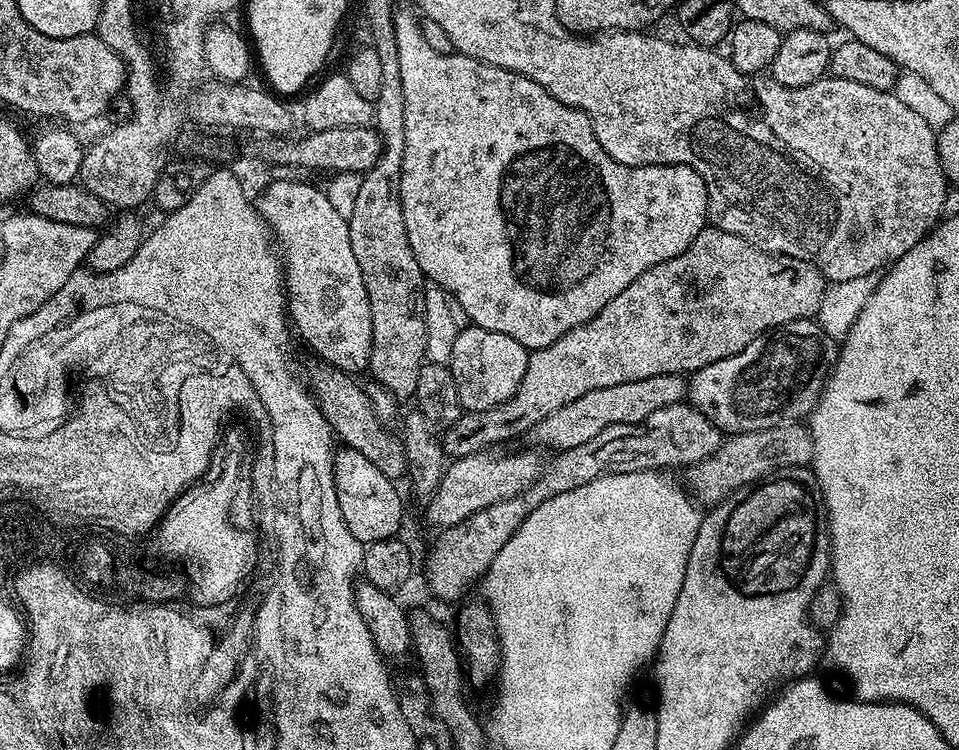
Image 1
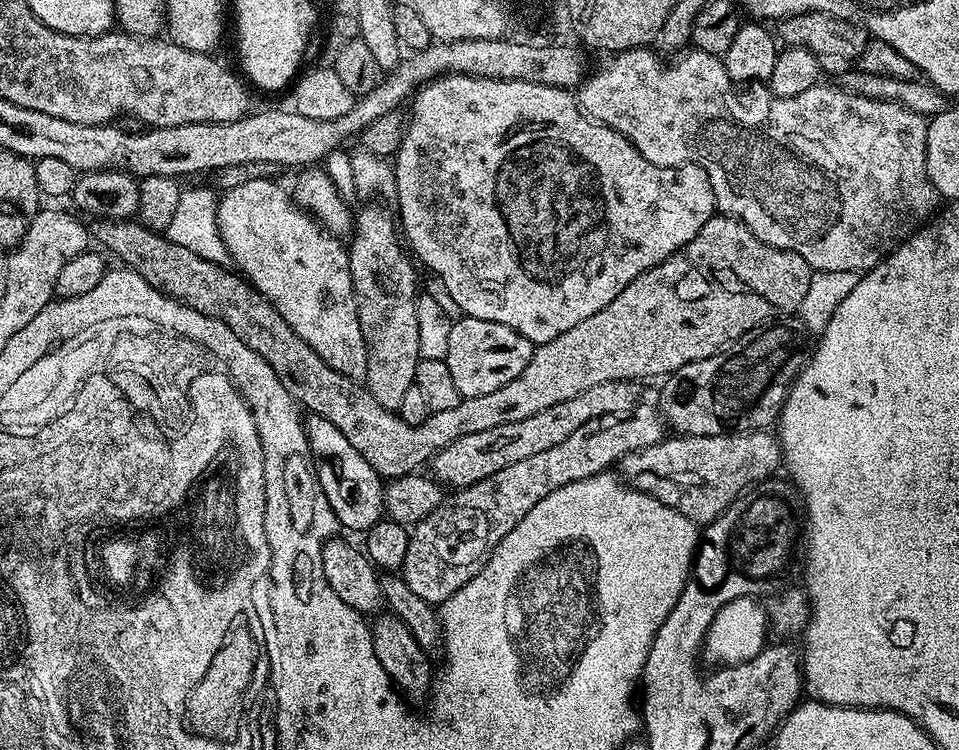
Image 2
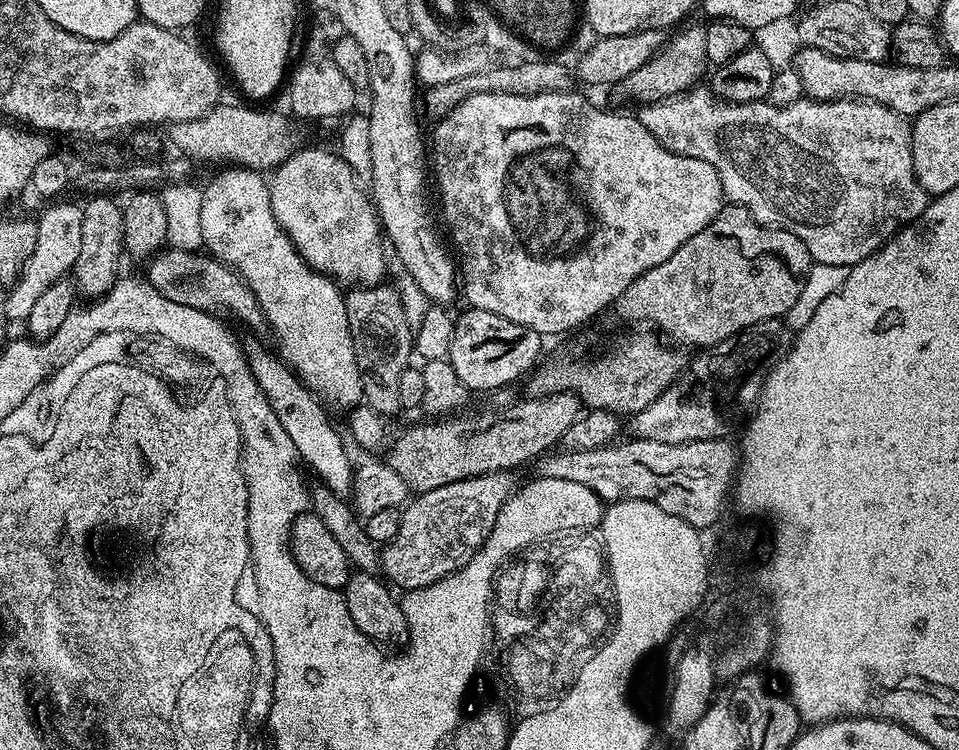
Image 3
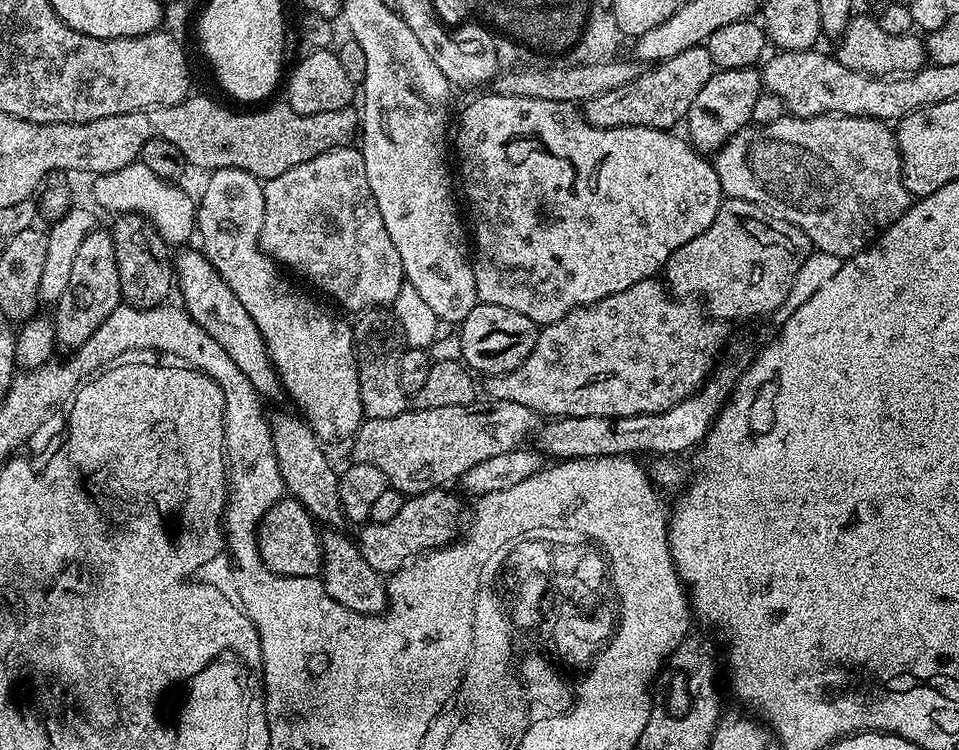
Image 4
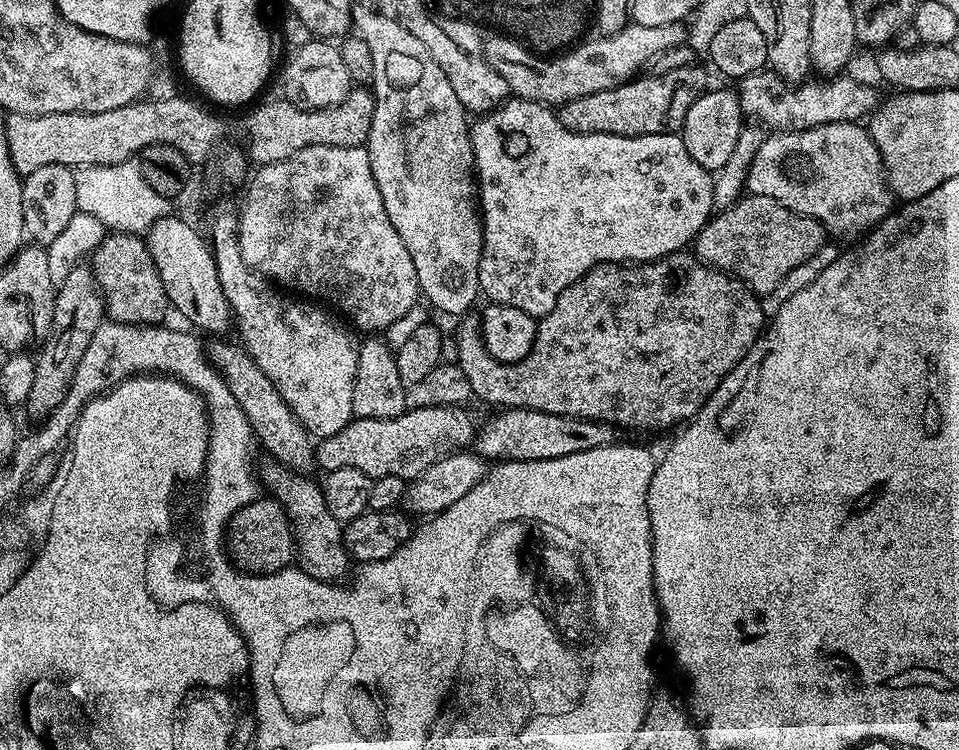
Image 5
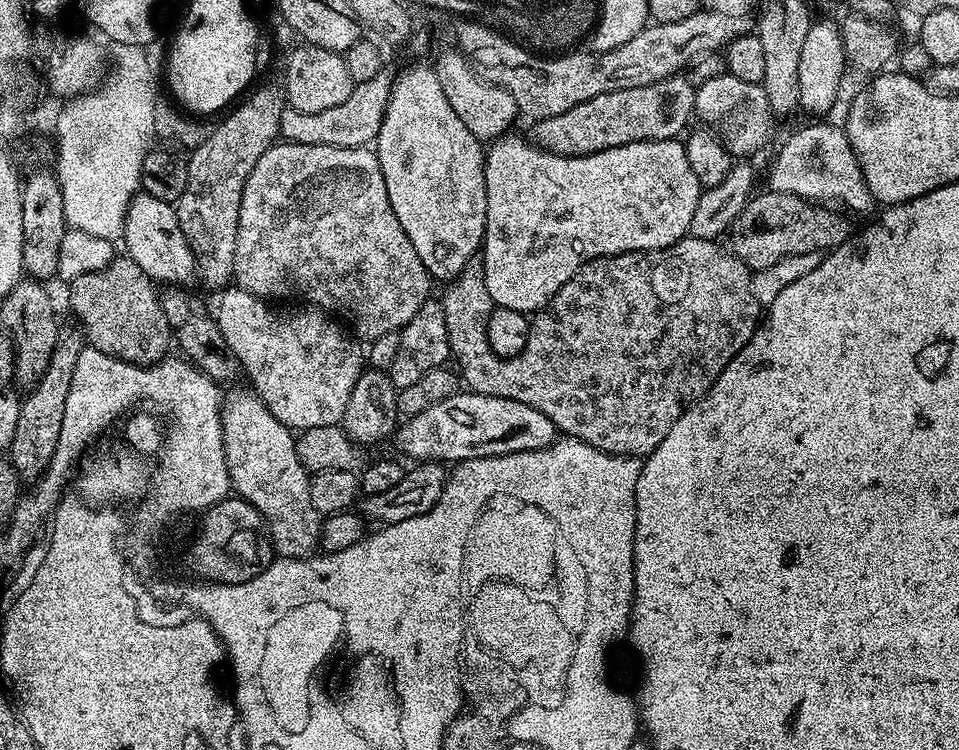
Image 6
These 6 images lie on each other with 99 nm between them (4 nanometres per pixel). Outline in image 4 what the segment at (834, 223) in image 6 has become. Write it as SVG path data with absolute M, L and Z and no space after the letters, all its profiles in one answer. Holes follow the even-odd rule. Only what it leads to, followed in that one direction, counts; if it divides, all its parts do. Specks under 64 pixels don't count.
M728 198L721 203L718 214L714 214L714 222L710 222L705 232L698 234L698 238L690 238L686 246L674 250L662 269L662 276L671 295L699 298L707 315L721 322L748 320L751 316L767 317L778 306L782 306L782 298L786 298L790 286L794 286L794 278L802 262L806 262L809 251L808 235L797 224L769 214L759 204L749 200Z

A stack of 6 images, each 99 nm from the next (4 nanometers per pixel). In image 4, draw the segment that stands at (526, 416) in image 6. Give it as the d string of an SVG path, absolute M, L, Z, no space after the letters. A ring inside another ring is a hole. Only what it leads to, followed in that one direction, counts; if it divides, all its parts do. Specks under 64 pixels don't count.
M729 339L726 344L726 351L722 359L713 367L709 377L704 381L700 391L692 393L682 402L670 406L665 412L654 414L638 414L637 416L561 416L547 421L548 424L539 429L540 436L539 451L545 457L555 458L557 461L568 460L589 460L595 456L631 456L635 457L636 452L653 452L656 456L672 456L675 452L684 452L694 444L699 445L705 434L712 429L712 423L716 421L716 415L724 409L739 382L740 376L748 369L748 365L754 359L754 347L748 340Z

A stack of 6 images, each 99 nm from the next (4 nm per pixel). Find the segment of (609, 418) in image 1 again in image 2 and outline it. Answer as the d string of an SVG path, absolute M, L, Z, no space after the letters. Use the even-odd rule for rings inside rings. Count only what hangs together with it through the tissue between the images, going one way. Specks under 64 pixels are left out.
M631 380L602 382L602 386L590 386L590 390L574 394L574 398L566 398L566 402L546 406L546 410L541 410L539 414L522 418L522 422L506 422L506 426L494 426L494 430L466 434L466 438L450 442L450 446L441 448L431 457L431 475L441 485L449 484L449 489L469 488L490 478L490 474L498 474L498 470L506 470L506 466L514 466L514 462L522 462L522 458L542 454L542 450L550 450L550 446L558 446L558 442L566 442L566 438L570 438L578 426L586 426L586 422L594 418L631 413L641 403L640 388L639 383Z

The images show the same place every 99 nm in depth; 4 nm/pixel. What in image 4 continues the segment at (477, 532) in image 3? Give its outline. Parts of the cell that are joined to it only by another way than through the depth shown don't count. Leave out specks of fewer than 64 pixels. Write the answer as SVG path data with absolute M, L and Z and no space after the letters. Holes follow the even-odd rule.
M433 488L431 492L424 492L420 496L407 497L402 510L398 510L394 518L386 522L368 522L361 527L365 528L360 532L358 547L362 558L366 558L366 562L375 572L396 572L411 556L423 557L434 548L444 547L457 535L461 497L455 491L448 491L452 490Z

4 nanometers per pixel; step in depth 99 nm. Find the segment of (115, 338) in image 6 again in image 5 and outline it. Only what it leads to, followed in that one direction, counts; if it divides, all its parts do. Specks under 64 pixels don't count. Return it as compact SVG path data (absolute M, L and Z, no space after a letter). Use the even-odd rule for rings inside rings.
M109 231L92 253L90 267L104 296L104 310L109 321L157 326L165 323L164 315L170 312L166 290L158 266L154 266L154 258L150 258L147 243L137 233Z

